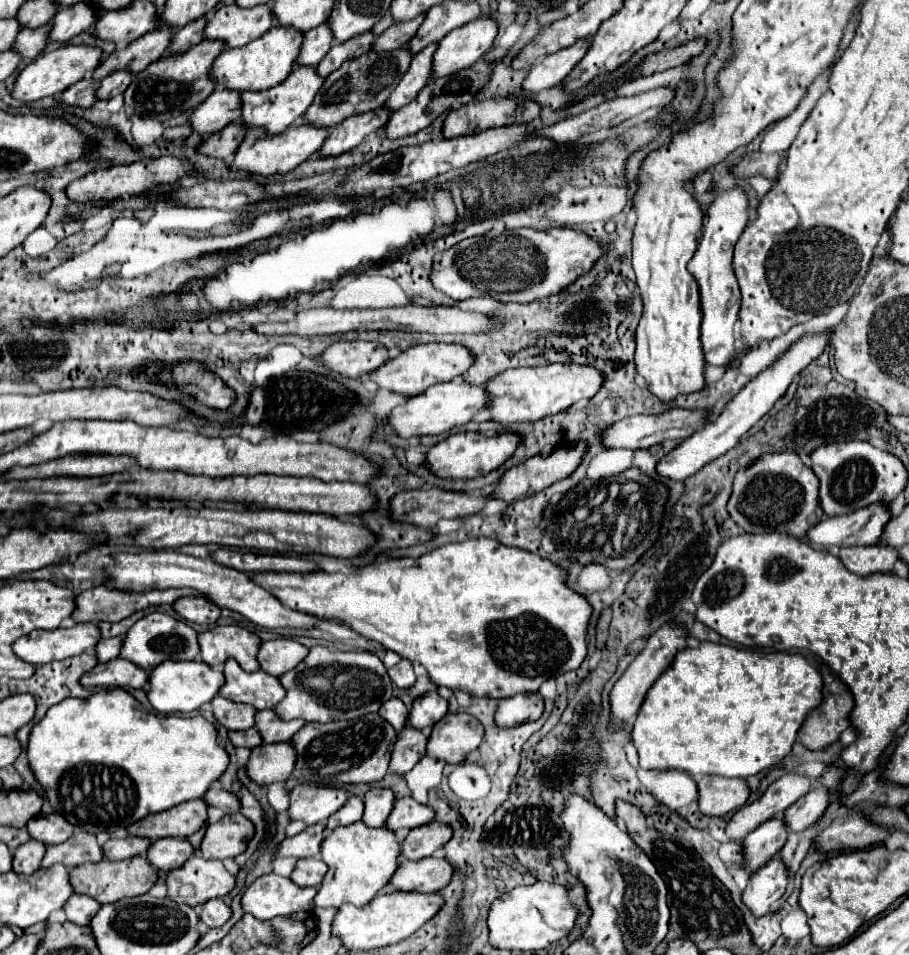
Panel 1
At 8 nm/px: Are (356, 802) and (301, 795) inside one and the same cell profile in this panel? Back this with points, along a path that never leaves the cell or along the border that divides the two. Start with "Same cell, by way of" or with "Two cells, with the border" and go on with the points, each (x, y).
Two cells, with the border (326, 822), (331, 815), (334, 815), (337, 811), (339, 811), (341, 807), (343, 807), (345, 803), (347, 803), (347, 801), (352, 797), (352, 795)

